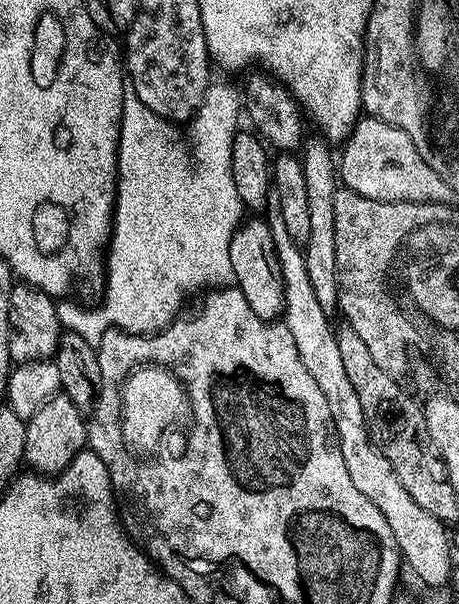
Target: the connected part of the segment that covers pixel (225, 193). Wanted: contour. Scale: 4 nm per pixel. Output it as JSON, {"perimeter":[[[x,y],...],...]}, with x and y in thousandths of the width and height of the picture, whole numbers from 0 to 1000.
{"perimeter":[[[471,132],[455,134],[453,144],[449,146],[449,159],[440,166],[434,182],[414,200],[407,204],[405,214],[410,214],[410,242],[401,242],[401,228],[390,222],[386,210],[377,204],[368,202],[362,195],[346,195],[346,192],[336,187],[327,179],[318,179],[318,172],[309,172],[309,166],[301,166],[301,152],[292,152],[292,146],[279,139],[270,144],[270,164],[266,166],[266,199],[261,200],[261,243],[253,253],[253,339],[244,349],[244,391],[231,409],[231,454],[235,447],[235,469],[227,474],[227,502],[220,507],[209,507],[203,513],[190,513],[183,507],[172,507],[166,500],[139,500],[148,497],[131,497],[122,500],[122,522],[131,531],[133,541],[139,546],[150,546],[153,550],[170,550],[170,556],[179,556],[179,563],[187,563],[187,570],[196,570],[205,575],[216,575],[222,556],[233,546],[266,546],[275,553],[336,553],[342,546],[357,546],[373,536],[373,533],[383,531],[386,526],[394,525],[397,515],[392,513],[401,507],[401,498],[407,497],[416,487],[434,488],[438,483],[451,483],[473,477],[488,477],[508,465],[505,445],[501,444],[501,401],[510,391],[510,384],[523,374],[523,369],[534,366],[536,349],[532,339],[527,338],[527,325],[519,325],[519,311],[510,305],[510,285],[501,285],[501,245],[510,245],[510,225],[525,214],[523,209],[523,189],[527,195],[527,156],[521,147],[514,149],[497,136],[471,136]]]}

